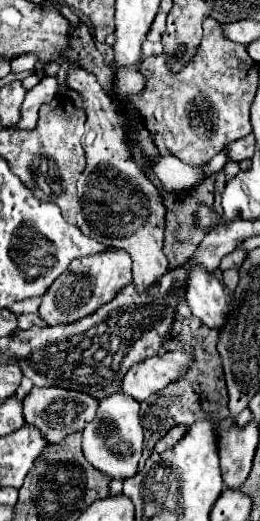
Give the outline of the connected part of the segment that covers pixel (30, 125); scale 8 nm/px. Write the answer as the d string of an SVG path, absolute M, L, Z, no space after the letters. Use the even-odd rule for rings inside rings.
M54 76L44 78L38 86L26 92L26 100L22 102L22 120L18 120L18 130L34 130L38 122L38 110L42 104L50 102L58 92L58 82Z

